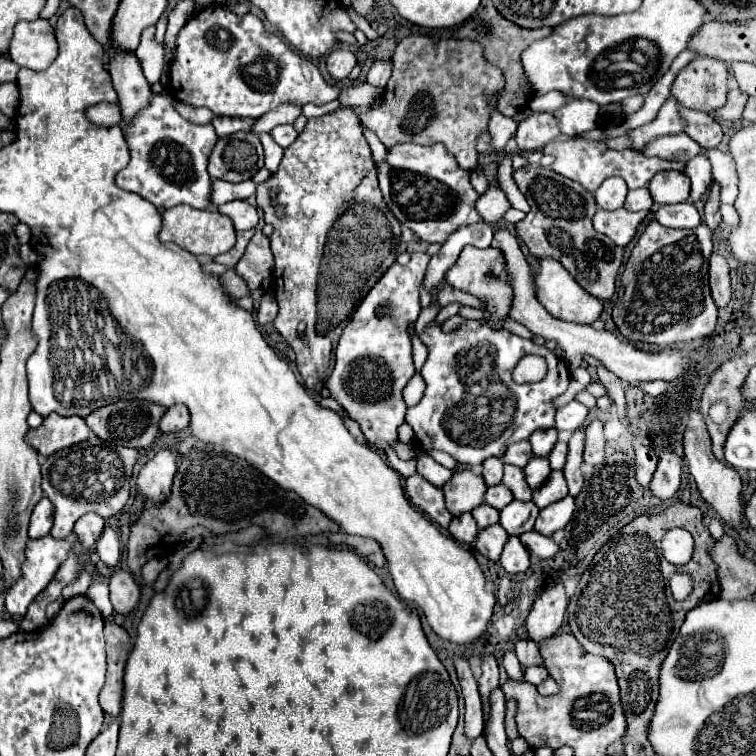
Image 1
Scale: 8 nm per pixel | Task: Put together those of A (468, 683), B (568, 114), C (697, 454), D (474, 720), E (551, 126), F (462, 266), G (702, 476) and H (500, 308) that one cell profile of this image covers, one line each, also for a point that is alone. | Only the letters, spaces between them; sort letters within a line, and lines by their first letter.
A D
B
C G
E
F H

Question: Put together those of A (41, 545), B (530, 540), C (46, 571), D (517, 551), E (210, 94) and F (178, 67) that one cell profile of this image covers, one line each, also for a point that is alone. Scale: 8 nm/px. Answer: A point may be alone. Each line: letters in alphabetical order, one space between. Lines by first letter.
A C
B
D
E F

